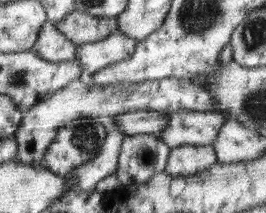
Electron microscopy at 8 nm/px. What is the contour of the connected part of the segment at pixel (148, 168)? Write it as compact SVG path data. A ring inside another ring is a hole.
M152 134L124 135L119 149L115 177L123 189L163 171L170 150Z

